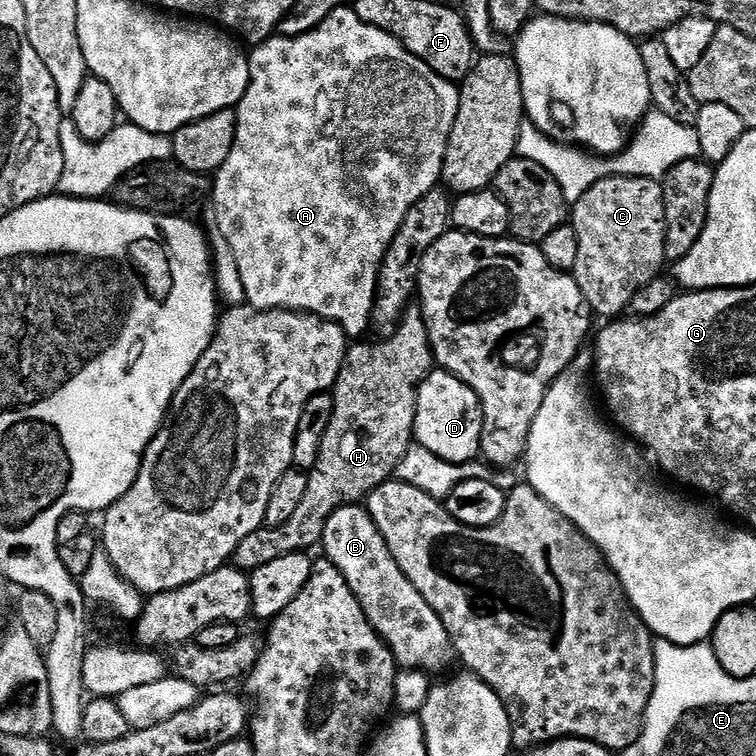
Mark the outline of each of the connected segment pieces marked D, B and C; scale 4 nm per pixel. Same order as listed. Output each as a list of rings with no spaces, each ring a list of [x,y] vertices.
[[[433,370],[416,392],[415,443],[450,464],[461,465],[475,461],[481,455],[483,433],[484,415],[478,394],[454,374]]]
[[[359,503],[343,504],[326,522],[322,541],[323,555],[346,578],[350,590],[358,598],[366,618],[384,644],[392,652],[401,669],[416,669],[427,674],[444,672],[454,664],[452,639],[442,626],[442,618],[418,594],[418,590],[402,574],[394,554],[386,546],[386,538],[378,530],[374,518],[367,507]]]
[[[607,176],[605,180],[590,186],[590,190],[586,190],[586,194],[575,201],[570,212],[570,223],[578,238],[578,258],[570,272],[576,277],[586,302],[597,317],[623,317],[631,309],[634,296],[665,271],[668,227],[663,183],[641,176]]]

